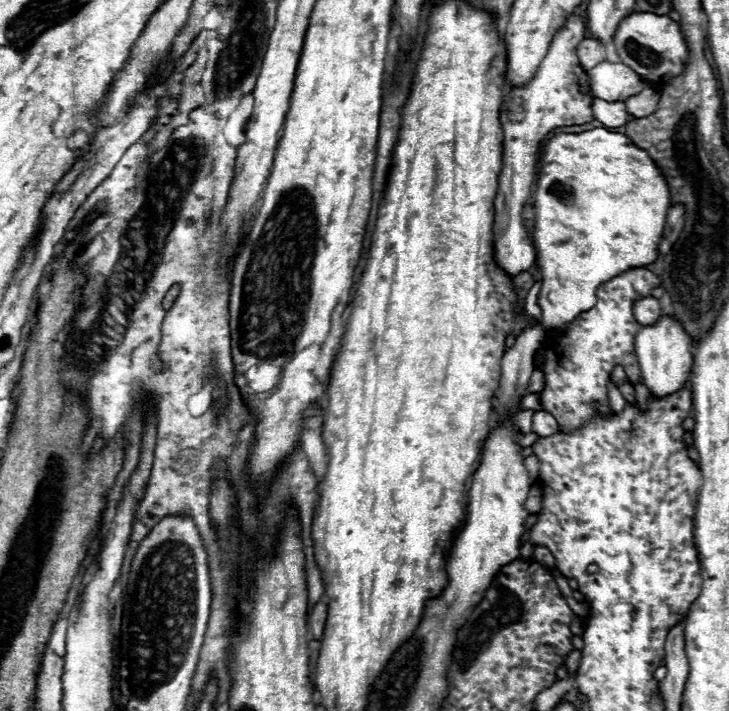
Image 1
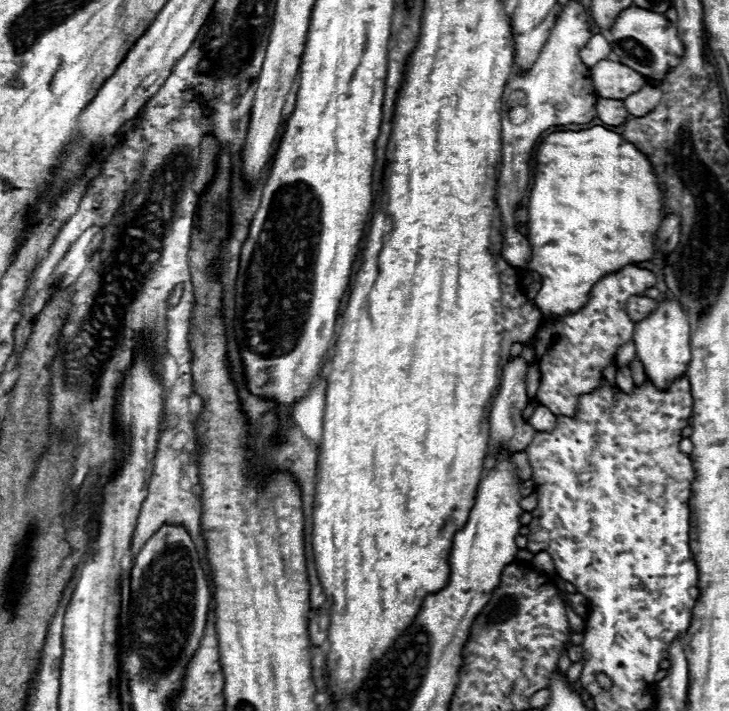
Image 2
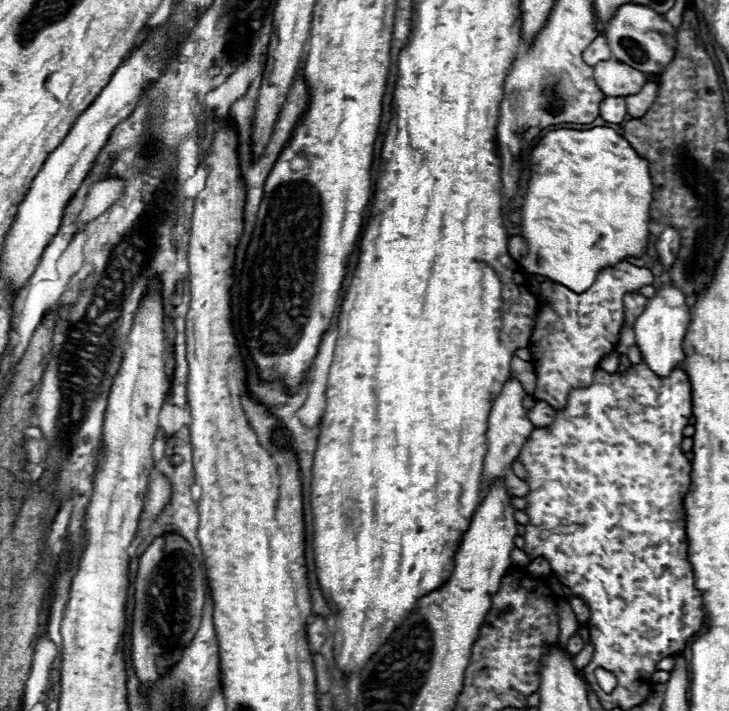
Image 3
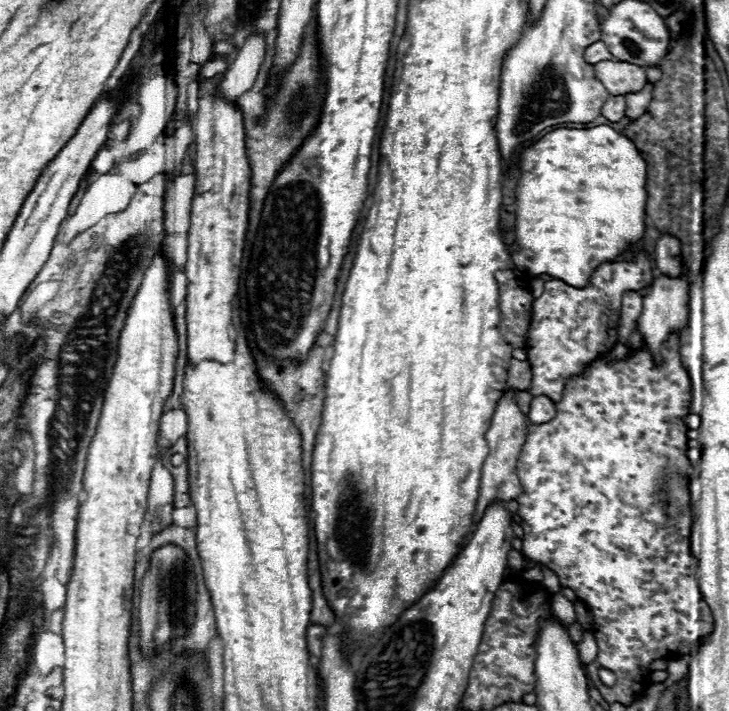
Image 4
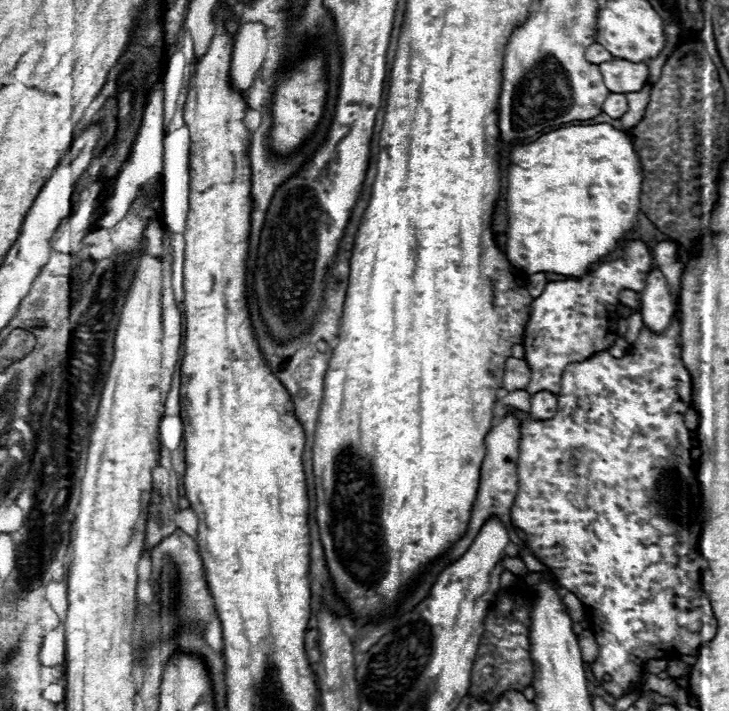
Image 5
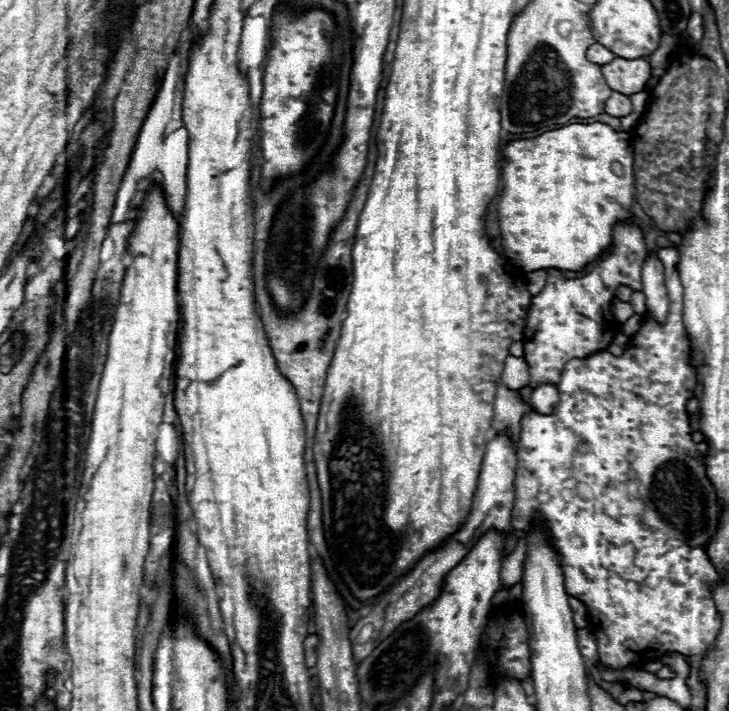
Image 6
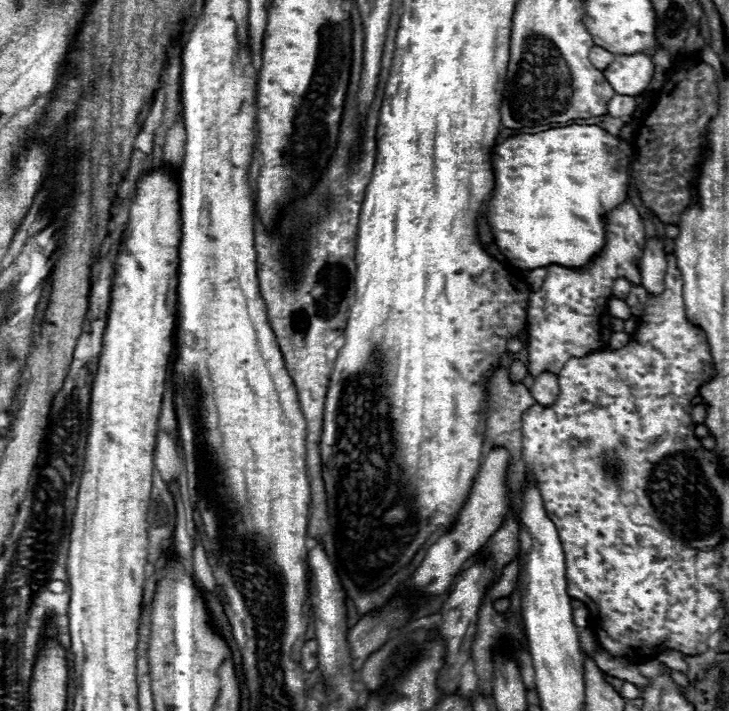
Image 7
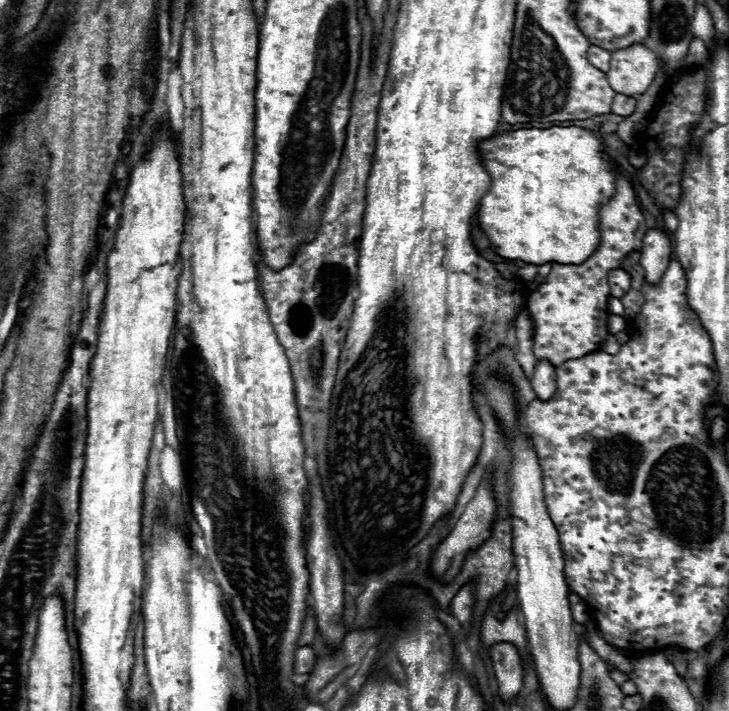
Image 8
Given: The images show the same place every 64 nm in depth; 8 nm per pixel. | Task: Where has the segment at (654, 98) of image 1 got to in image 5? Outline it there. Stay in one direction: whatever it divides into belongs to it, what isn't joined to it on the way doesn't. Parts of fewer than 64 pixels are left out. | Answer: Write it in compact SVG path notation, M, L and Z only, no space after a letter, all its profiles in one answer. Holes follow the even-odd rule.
M645 84L642 90L626 94L626 100L628 100L628 112L620 118L624 128L632 128L634 124L638 124L642 119L646 107L648 106L648 102L650 102L650 90L652 90L652 86L650 86L650 84Z

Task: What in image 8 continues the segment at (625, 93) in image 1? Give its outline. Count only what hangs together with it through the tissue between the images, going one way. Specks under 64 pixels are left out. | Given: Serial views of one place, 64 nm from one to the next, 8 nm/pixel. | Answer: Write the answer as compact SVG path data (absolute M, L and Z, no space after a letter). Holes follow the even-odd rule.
M630 46L612 52L610 70L606 78L616 92L626 92L626 96L644 94L658 72L658 58L646 46Z

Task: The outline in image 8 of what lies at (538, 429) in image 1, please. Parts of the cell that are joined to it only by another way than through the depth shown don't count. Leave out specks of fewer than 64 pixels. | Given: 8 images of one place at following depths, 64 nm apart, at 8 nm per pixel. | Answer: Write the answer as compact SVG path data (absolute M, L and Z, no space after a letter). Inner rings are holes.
M540 362L534 370L532 390L538 400L550 400L556 394L556 372L554 366L548 362Z

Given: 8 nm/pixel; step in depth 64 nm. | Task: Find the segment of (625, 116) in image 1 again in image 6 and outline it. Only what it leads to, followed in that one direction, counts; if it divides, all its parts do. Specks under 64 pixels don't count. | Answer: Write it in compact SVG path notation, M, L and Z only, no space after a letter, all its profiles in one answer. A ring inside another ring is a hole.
M612 92L612 96L606 100L606 106L604 106L604 112L614 118L622 118L622 116L630 114L630 110L632 110L630 98L624 94L618 94L618 92Z

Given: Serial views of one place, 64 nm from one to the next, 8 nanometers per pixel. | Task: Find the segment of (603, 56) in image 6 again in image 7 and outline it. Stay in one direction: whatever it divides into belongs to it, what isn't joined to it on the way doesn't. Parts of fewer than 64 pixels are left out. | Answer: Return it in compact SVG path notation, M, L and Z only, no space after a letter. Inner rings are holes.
M592 46L592 48L590 48L590 62L592 62L596 68L604 70L606 64L610 64L610 60L614 60L614 54L612 54L612 52L608 52L608 50L600 48L600 46Z

